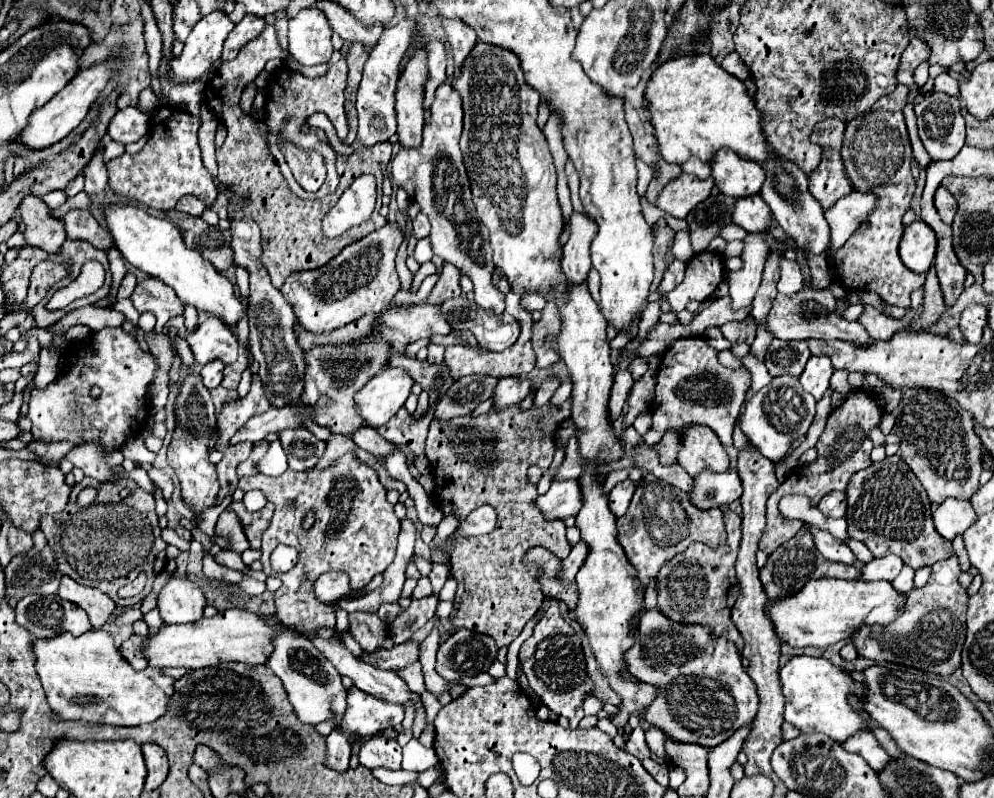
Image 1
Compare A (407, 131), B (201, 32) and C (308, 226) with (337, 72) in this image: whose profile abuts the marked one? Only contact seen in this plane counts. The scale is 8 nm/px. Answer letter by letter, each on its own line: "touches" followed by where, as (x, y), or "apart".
A: apart
B: apart
C: touches (285, 177)

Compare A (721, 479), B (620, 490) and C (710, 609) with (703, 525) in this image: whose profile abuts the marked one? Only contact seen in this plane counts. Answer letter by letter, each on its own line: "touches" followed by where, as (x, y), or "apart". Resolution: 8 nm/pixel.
A: touches (699, 509)
B: touches (629, 503)
C: touches (694, 542)

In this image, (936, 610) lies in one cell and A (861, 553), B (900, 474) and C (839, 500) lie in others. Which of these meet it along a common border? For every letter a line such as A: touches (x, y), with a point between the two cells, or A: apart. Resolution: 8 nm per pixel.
A: apart
B: touches (942, 559)
C: apart

